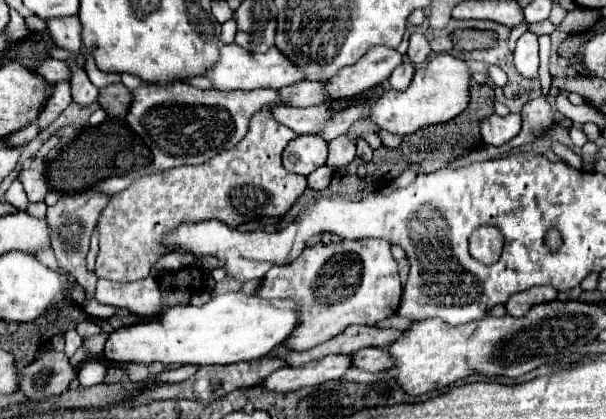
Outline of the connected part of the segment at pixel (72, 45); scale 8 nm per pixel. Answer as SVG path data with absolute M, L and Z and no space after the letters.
M68 16L68 18L50 18L46 20L48 32L54 40L54 44L62 50L72 52L74 56L82 50L82 40L80 40L80 20L78 16Z

